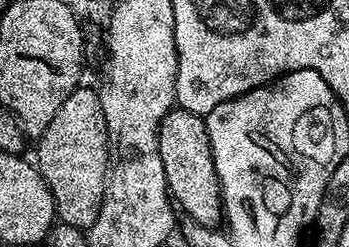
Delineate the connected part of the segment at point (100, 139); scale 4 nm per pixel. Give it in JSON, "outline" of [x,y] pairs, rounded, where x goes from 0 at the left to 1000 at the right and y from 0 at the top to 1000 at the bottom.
{"outline":[[[246,344],[218,356],[183,425],[172,425],[138,522],[106,551],[103,579],[103,672],[149,781],[163,883],[195,915],[255,927],[275,895],[292,802],[304,794],[315,668],[309,522],[281,368],[255,368]]]}

